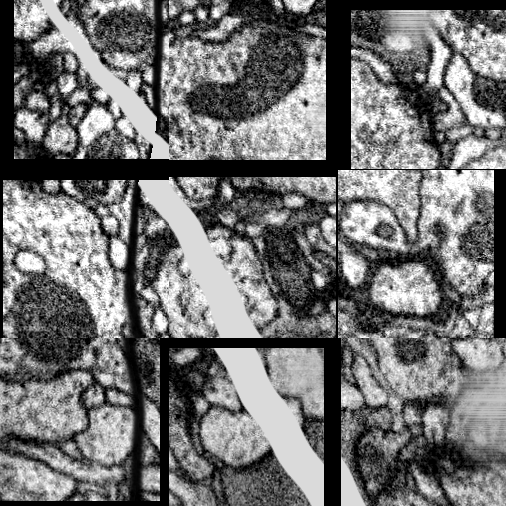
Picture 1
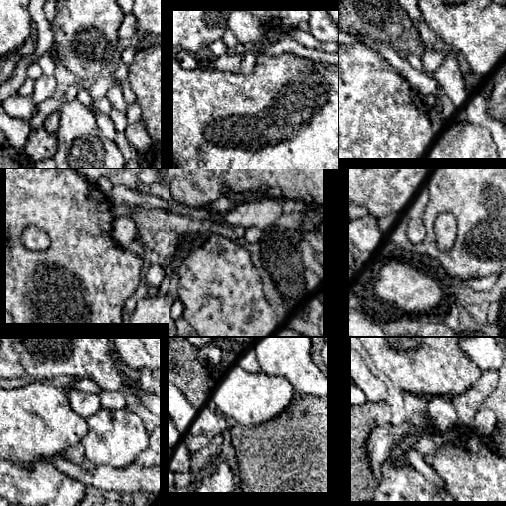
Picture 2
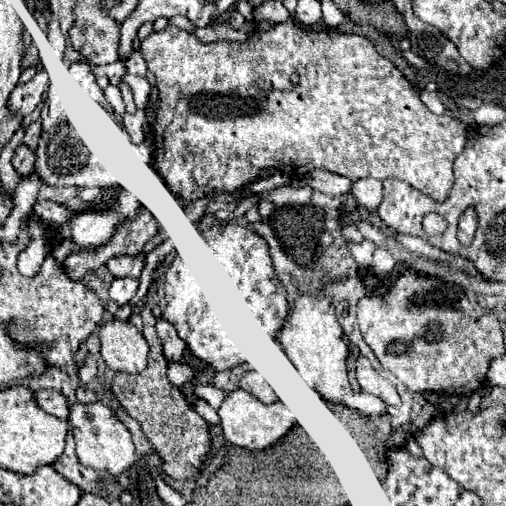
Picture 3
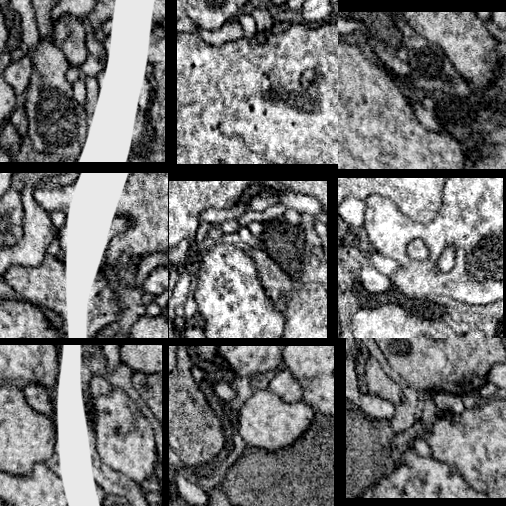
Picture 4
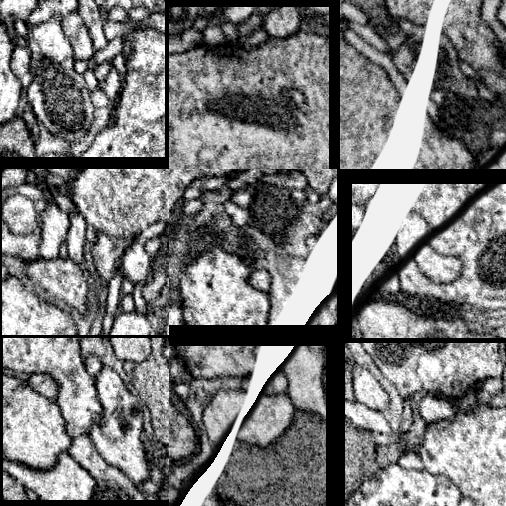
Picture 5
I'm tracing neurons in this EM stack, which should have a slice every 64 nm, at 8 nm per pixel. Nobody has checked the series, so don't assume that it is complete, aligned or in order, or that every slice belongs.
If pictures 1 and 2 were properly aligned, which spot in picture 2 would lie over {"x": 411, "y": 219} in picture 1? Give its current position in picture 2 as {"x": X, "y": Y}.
{"x": 418, "y": 215}

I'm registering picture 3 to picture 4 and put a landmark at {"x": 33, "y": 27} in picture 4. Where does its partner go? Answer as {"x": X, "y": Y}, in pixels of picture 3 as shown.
{"x": 55, "y": 32}

